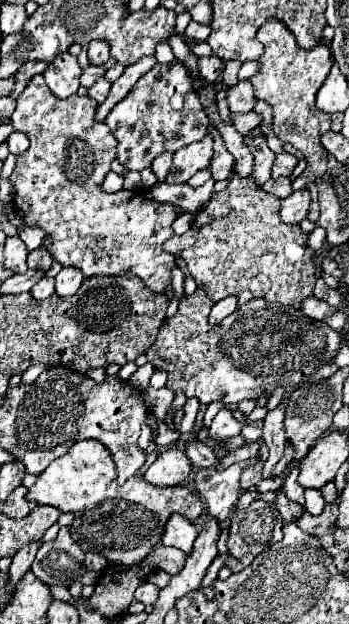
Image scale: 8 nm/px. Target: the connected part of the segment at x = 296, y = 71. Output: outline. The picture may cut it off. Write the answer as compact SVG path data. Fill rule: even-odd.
M270 20L258 30L258 40L266 46L260 58L260 72L250 78L256 88L256 98L272 106L272 130L280 140L286 140L306 158L306 170L292 182L292 188L304 188L308 182L322 178L326 172L326 150L320 144L320 136L330 130L330 114L324 114L316 108L316 92L324 84L330 68L332 56L324 44L318 44L316 50L302 50L296 46L294 34L286 30L282 22Z

